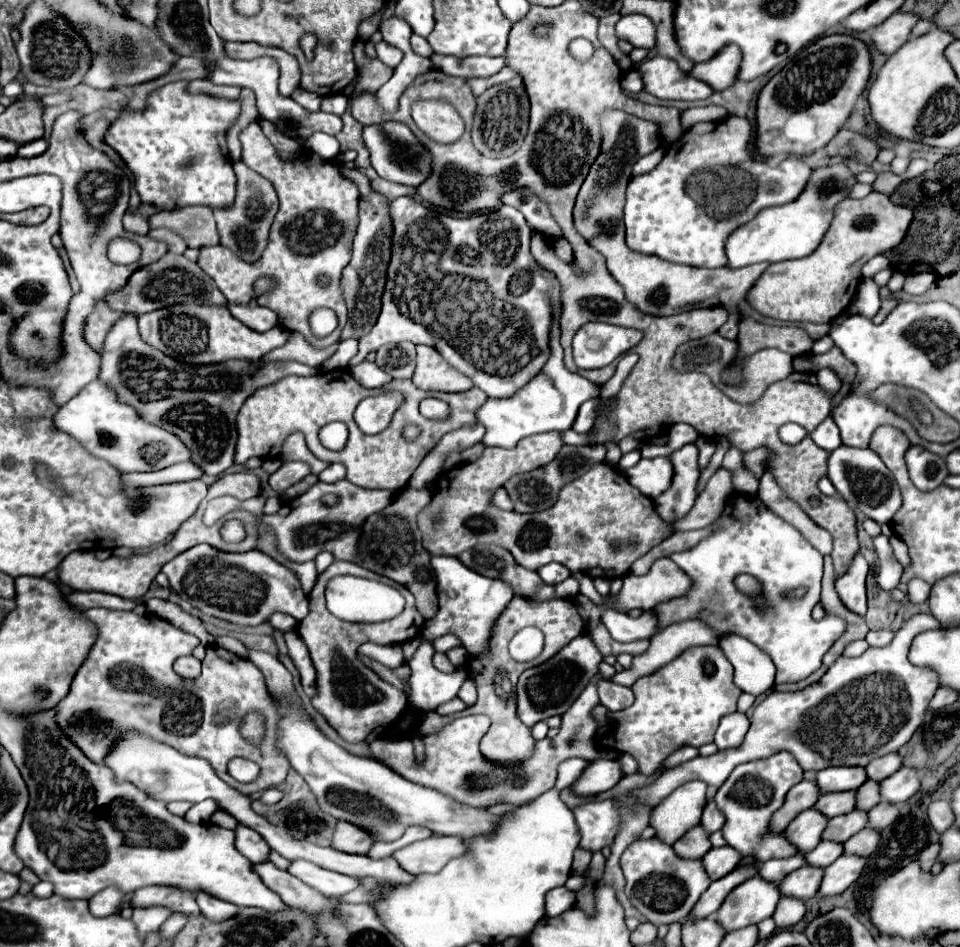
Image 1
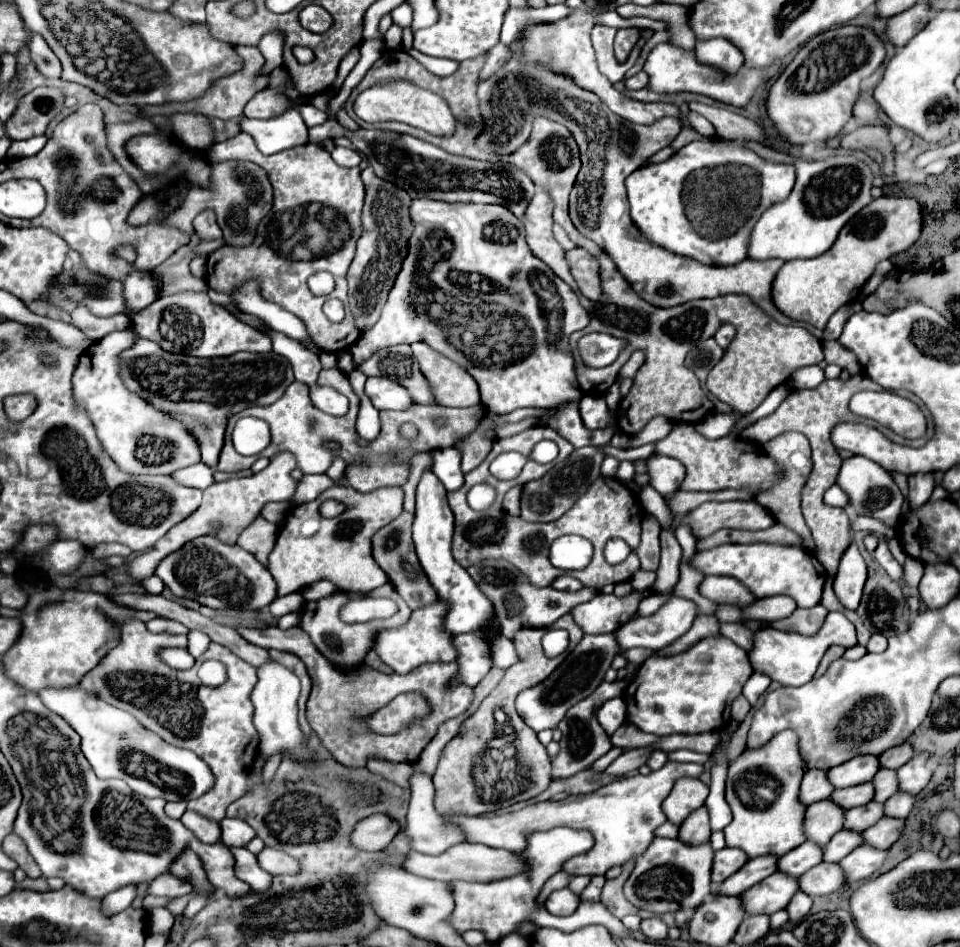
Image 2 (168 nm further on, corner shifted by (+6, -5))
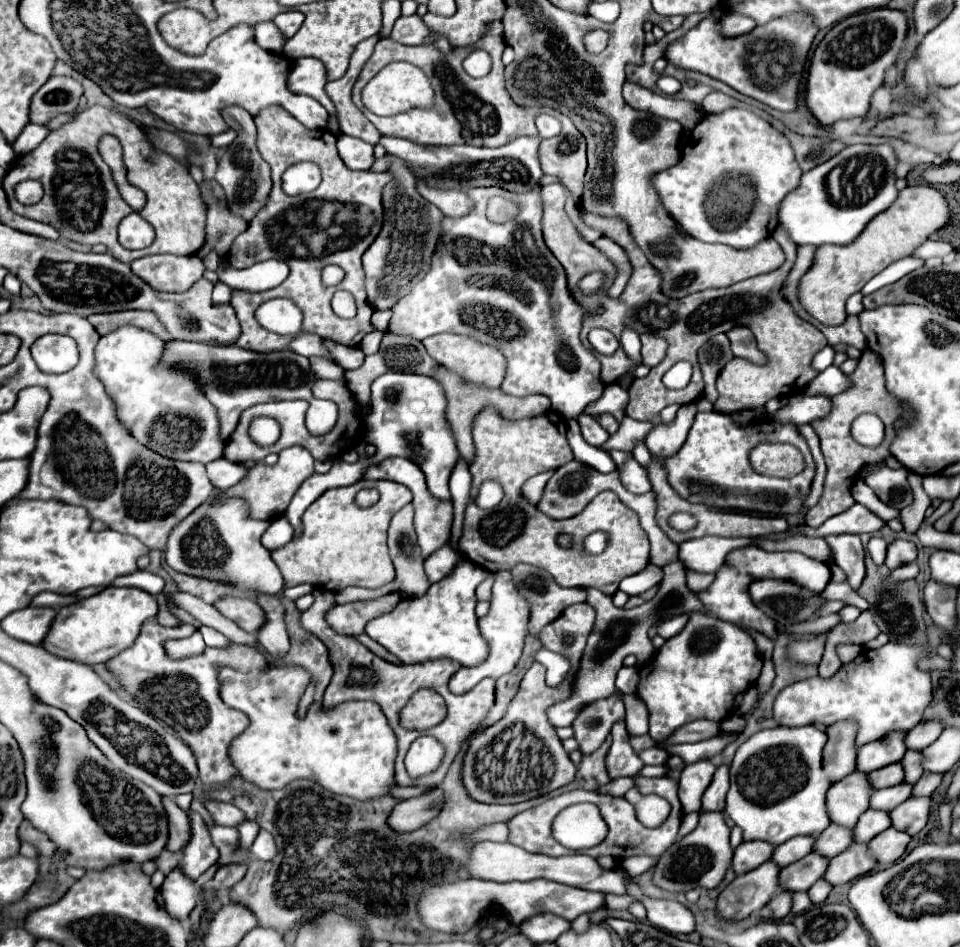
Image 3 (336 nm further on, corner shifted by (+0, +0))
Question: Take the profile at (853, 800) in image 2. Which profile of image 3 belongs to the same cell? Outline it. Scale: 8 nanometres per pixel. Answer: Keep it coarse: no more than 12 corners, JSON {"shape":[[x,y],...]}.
{"shape":[[889,764],[869,774],[871,784],[887,788],[903,782],[903,764]]}

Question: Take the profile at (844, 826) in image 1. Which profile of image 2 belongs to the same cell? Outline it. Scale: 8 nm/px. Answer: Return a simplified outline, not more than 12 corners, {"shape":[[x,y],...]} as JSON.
{"shape":[[883,805],[845,811],[843,829],[865,831],[883,817]]}

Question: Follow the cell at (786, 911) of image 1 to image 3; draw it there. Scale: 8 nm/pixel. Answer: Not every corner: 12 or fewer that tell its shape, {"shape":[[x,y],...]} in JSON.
{"shape":[[821,878],[809,888],[813,904],[829,896],[833,886]]}

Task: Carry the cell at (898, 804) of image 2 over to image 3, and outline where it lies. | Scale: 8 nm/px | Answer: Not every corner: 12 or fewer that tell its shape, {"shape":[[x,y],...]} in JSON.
{"shape":[[925,772],[913,788],[913,796],[931,796],[943,774]]}

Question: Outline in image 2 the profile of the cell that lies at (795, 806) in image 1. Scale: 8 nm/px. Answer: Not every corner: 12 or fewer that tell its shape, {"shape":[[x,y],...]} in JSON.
{"shape":[[827,771],[805,773],[799,801],[809,807],[833,793]]}

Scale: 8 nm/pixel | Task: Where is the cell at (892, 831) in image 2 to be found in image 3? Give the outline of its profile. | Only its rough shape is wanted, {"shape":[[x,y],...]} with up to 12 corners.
{"shape":[[911,796],[891,812],[897,830],[915,836],[931,798]]}

